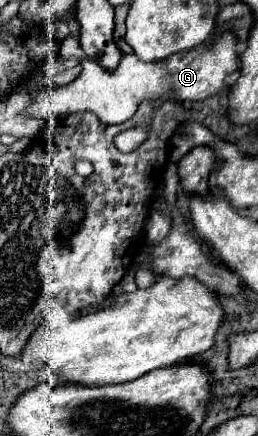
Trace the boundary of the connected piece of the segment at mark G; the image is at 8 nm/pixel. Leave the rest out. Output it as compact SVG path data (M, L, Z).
M80 33L68 35L64 41L61 41L61 49L59 51L63 58L76 58L81 57L82 71L81 75L69 83L69 85L63 85L63 87L57 87L57 89L43 89L37 93L37 97L31 101L31 105L27 107L27 115L29 117L35 117L35 119L63 119L71 113L77 113L77 111L91 111L95 113L103 123L111 123L111 125L117 125L117 123L123 123L127 121L129 117L135 115L137 107L141 101L145 99L175 99L175 101L201 101L201 99L207 99L211 95L215 95L221 87L223 87L223 79L233 73L237 69L237 39L233 33L223 33L215 43L205 43L205 45L199 45L191 51L185 51L185 53L177 53L177 55L171 55L171 57L165 57L161 63L147 63L147 61L141 61L137 59L135 53L129 53L129 55L123 55L121 61L119 61L119 67L115 69L115 73L109 73L105 71L103 67L99 67L93 59L90 59L80 45Z

